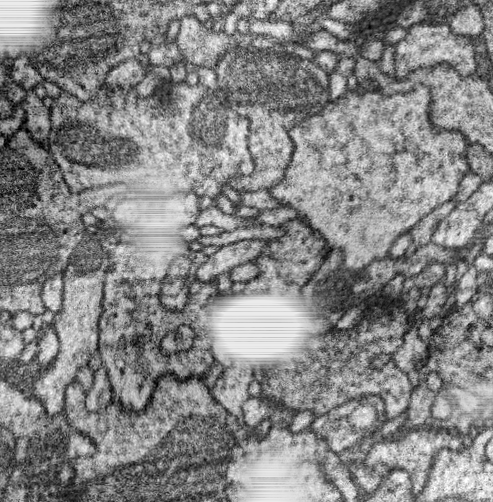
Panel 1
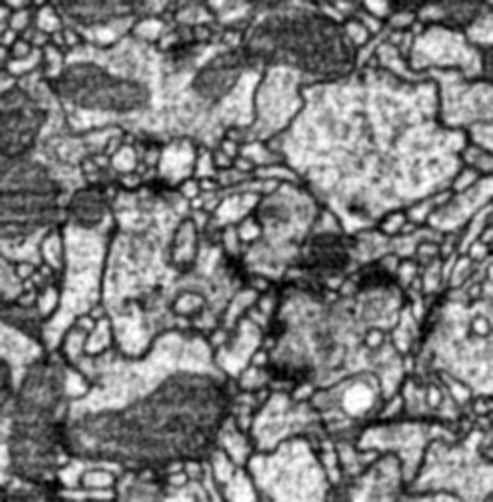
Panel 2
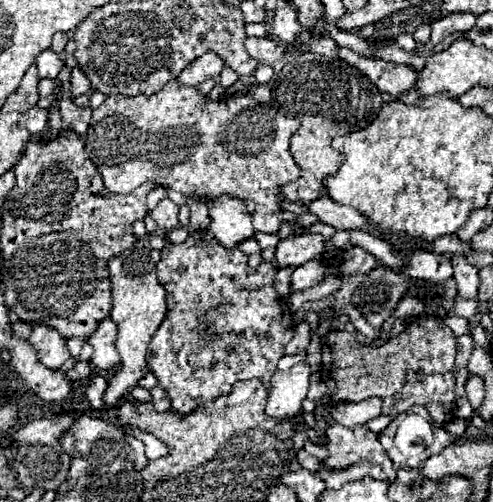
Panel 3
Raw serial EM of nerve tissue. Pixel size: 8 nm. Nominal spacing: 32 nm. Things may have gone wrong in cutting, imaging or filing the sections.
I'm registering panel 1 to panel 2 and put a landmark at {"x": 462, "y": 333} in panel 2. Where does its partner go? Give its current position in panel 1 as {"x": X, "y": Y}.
{"x": 471, "y": 348}

